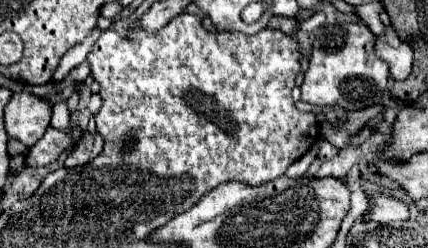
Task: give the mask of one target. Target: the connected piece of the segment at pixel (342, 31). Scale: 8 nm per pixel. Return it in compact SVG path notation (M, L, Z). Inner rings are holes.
M362 22L324 26L312 46L310 66L300 86L302 100L314 106L342 106L362 110L382 102L388 88L388 66L376 56L376 36Z

